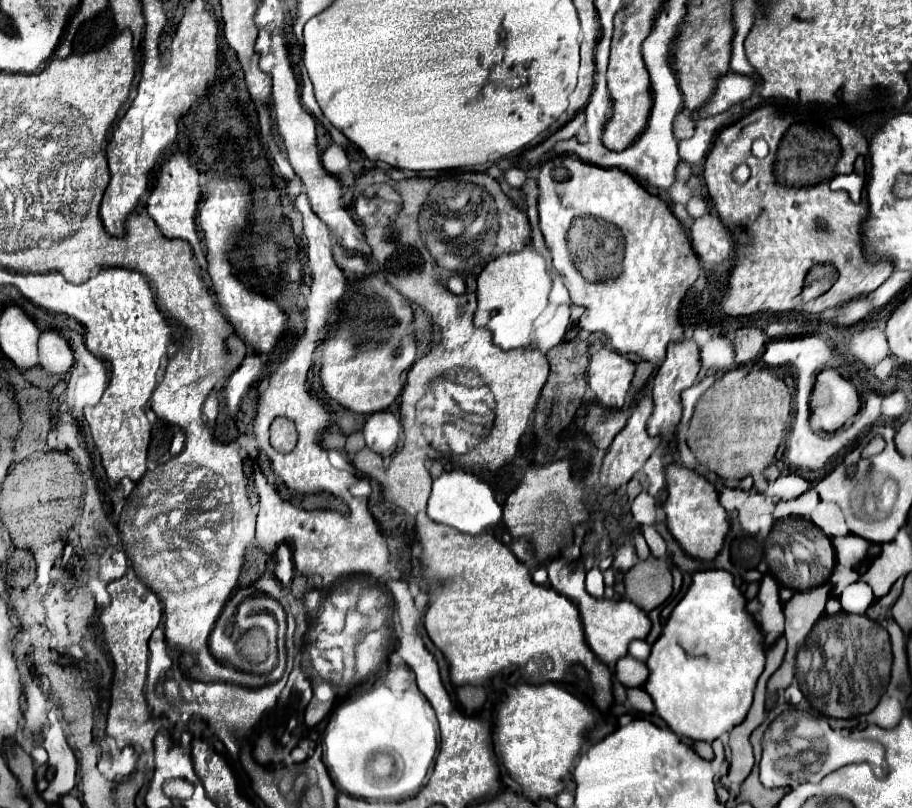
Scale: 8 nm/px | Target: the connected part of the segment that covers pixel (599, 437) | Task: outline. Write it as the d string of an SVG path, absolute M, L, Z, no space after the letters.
M597 403L587 405L587 415L585 415L585 431L589 433L591 441L605 451L613 437L625 427L629 419L629 413L619 409L619 411L609 411Z

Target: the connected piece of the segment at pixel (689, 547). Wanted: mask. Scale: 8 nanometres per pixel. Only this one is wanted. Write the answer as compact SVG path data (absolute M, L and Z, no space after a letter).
M679 463L665 465L665 479L667 479L669 495L663 503L663 511L665 511L665 521L671 535L681 543L681 547L691 557L713 559L719 553L723 539L729 531L729 515L719 505L715 487L705 477L697 475L695 471Z

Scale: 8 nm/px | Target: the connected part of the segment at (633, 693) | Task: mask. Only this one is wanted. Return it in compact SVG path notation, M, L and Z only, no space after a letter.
M625 687L627 691L627 703L631 703L631 709L639 711L639 713L653 713L653 701L651 697L645 693L645 689L641 687Z

